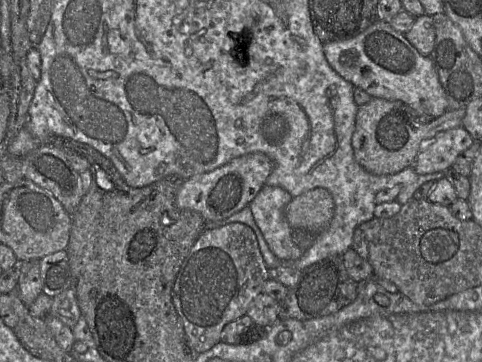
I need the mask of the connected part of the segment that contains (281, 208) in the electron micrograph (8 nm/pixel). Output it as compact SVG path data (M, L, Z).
M264 184L248 205L271 252L286 261L299 259L305 252L292 239L293 229L285 216L285 208L291 199L285 189Z

